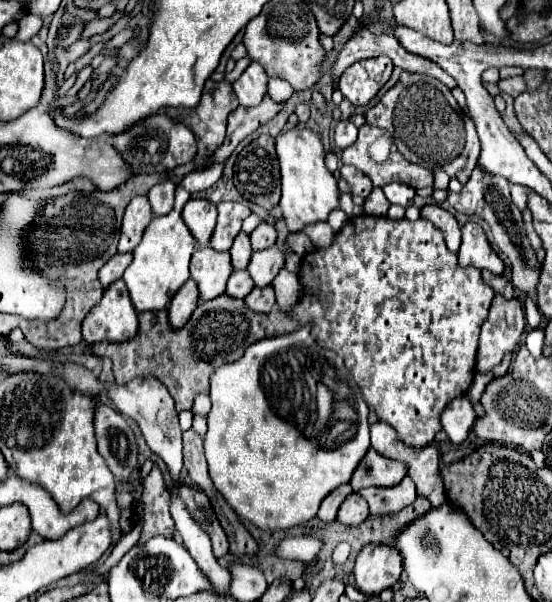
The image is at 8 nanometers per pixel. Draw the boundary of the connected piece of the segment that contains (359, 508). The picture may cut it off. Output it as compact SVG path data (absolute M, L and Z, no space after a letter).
M351 493L339 507L337 521L347 525L347 527L357 527L369 517L369 507L367 501L359 493Z

